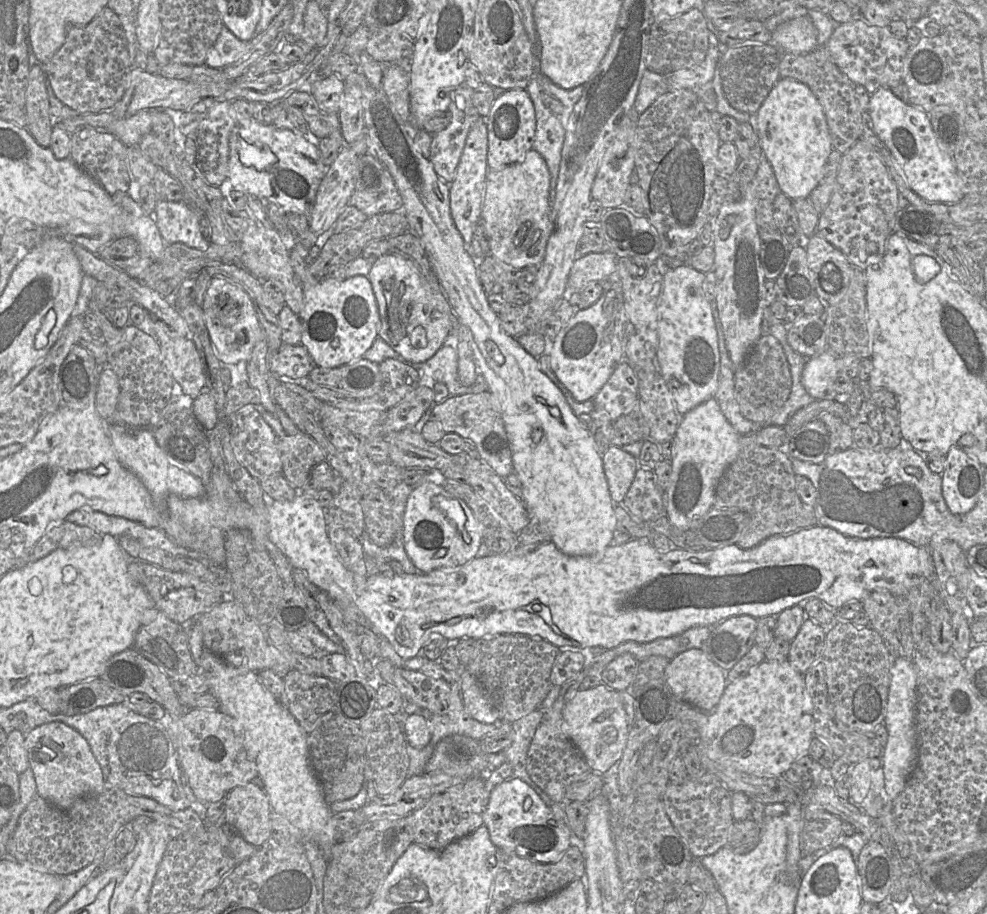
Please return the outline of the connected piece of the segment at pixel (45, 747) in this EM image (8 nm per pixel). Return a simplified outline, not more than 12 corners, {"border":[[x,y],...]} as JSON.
{"border":[[59,721],[25,735],[37,793],[66,810],[105,779],[86,739]]}

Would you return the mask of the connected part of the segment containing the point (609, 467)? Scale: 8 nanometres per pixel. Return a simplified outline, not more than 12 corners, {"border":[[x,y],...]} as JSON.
{"border":[[619,446],[603,454],[603,469],[615,503],[623,501],[637,459]]}

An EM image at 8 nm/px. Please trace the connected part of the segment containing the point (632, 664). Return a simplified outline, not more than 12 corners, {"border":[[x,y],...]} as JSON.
{"border":[[630,653],[613,659],[602,671],[602,683],[624,691],[639,661]]}

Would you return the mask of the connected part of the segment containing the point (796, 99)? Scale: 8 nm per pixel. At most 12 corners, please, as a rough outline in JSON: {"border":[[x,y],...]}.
{"border":[[781,77],[754,124],[781,192],[809,197],[833,151],[810,87]]}

